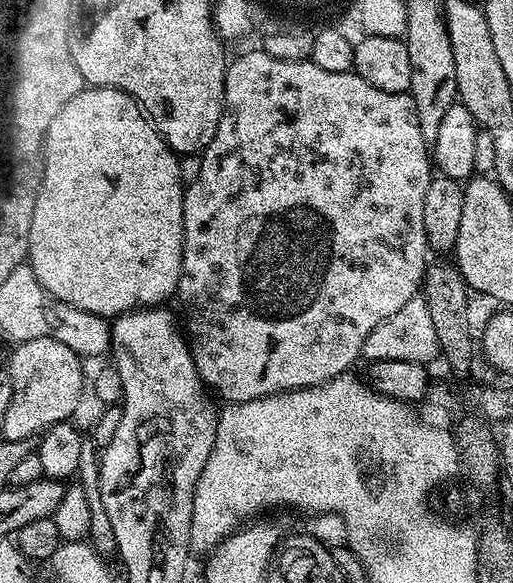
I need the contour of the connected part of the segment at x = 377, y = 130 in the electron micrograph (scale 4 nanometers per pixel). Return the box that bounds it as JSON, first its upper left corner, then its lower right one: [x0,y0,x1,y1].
[176,48,431,403]

